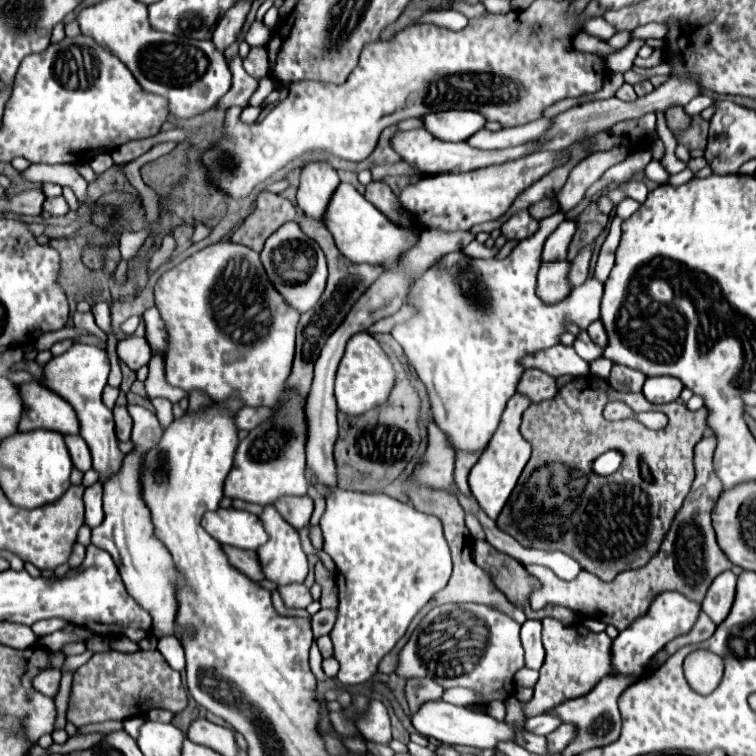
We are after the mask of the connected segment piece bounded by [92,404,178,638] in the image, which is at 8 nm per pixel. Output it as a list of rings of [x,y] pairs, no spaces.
[[[128,406],[128,412],[134,420],[134,428],[132,428],[132,442],[136,444],[134,450],[130,454],[124,456],[124,464],[120,468],[120,472],[116,476],[112,476],[110,480],[106,480],[104,484],[104,524],[92,528],[92,544],[106,550],[118,570],[120,576],[124,580],[124,586],[128,590],[128,594],[144,608],[150,612],[152,616],[152,630],[154,636],[166,636],[166,634],[176,634],[176,578],[178,572],[172,562],[170,552],[164,548],[164,544],[160,544],[160,540],[154,538],[152,534],[152,522],[150,522],[150,512],[142,500],[140,494],[140,460],[142,460],[142,452],[146,452],[146,448],[150,450],[154,444],[158,444],[160,436],[162,436],[162,428],[158,424],[158,418],[142,408],[142,406]]]

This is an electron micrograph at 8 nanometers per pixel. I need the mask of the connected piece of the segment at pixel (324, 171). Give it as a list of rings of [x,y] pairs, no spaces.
[[[310,162],[302,168],[300,188],[298,188],[298,206],[312,220],[322,222],[326,206],[330,204],[340,178],[336,170],[326,162]]]

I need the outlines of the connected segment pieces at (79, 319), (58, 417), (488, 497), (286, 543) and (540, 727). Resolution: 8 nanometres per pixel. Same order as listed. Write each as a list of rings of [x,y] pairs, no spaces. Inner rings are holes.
[[[91,311],[88,312],[74,312],[73,322],[77,328],[85,329],[90,334],[94,334],[94,336],[98,336],[102,342],[106,342],[108,338],[106,338],[106,334],[102,332],[102,330],[96,325],[94,316]]]
[[[30,382],[20,386],[20,394],[24,398],[24,414],[18,432],[44,428],[60,434],[80,434],[74,408],[56,392],[38,382]]]
[[[516,392],[516,396],[512,396],[506,404],[506,410],[502,414],[502,420],[494,432],[494,436],[490,438],[486,450],[482,452],[480,460],[474,464],[474,468],[470,470],[470,476],[468,476],[468,484],[470,484],[470,490],[474,494],[474,498],[478,500],[480,508],[492,518],[496,520],[502,506],[506,504],[510,492],[514,490],[516,482],[518,482],[518,476],[522,474],[528,458],[530,458],[530,450],[532,446],[528,444],[528,440],[524,440],[524,436],[520,434],[520,418],[522,418],[522,412],[530,406],[530,400],[522,394]]]
[[[266,506],[264,512],[260,514],[260,520],[268,532],[268,542],[264,546],[258,548],[258,556],[264,568],[264,576],[272,582],[276,582],[278,586],[284,584],[294,584],[294,582],[304,582],[306,574],[308,574],[308,558],[302,550],[302,542],[298,532],[280,516],[280,512],[276,512],[274,506]]]
[[[540,714],[540,716],[532,716],[524,722],[524,730],[532,732],[532,734],[540,734],[540,736],[548,736],[550,732],[554,732],[558,726],[562,724],[560,716],[556,714]]]

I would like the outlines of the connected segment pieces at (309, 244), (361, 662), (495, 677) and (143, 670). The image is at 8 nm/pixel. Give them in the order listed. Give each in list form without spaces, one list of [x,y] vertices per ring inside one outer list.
[[[286,222],[280,226],[264,244],[264,250],[260,252],[260,260],[264,264],[264,270],[268,274],[268,280],[272,280],[272,286],[284,296],[286,304],[296,308],[296,312],[304,314],[310,308],[316,306],[320,300],[326,278],[328,278],[328,268],[326,268],[326,258],[322,248],[316,244],[316,240],[308,238],[298,222]]]
[[[336,490],[326,498],[326,512],[320,518],[320,528],[324,534],[324,550],[336,562],[336,586],[340,598],[338,620],[330,632],[334,658],[340,662],[336,678],[344,686],[364,684],[378,672],[380,660],[406,634],[412,618],[448,584],[452,574],[450,550],[436,516],[422,514],[414,506],[398,502],[386,494]]]
[[[444,604],[432,608],[416,626],[400,652],[396,674],[404,678],[430,676],[444,688],[464,686],[484,694],[486,702],[514,694],[514,674],[524,666],[520,624],[504,612],[482,604]]]
[[[158,650],[134,654],[100,652],[74,672],[68,720],[78,728],[84,724],[124,720],[128,716],[146,716],[152,708],[166,708],[178,714],[186,708],[186,690],[182,688],[180,672],[172,670]]]

